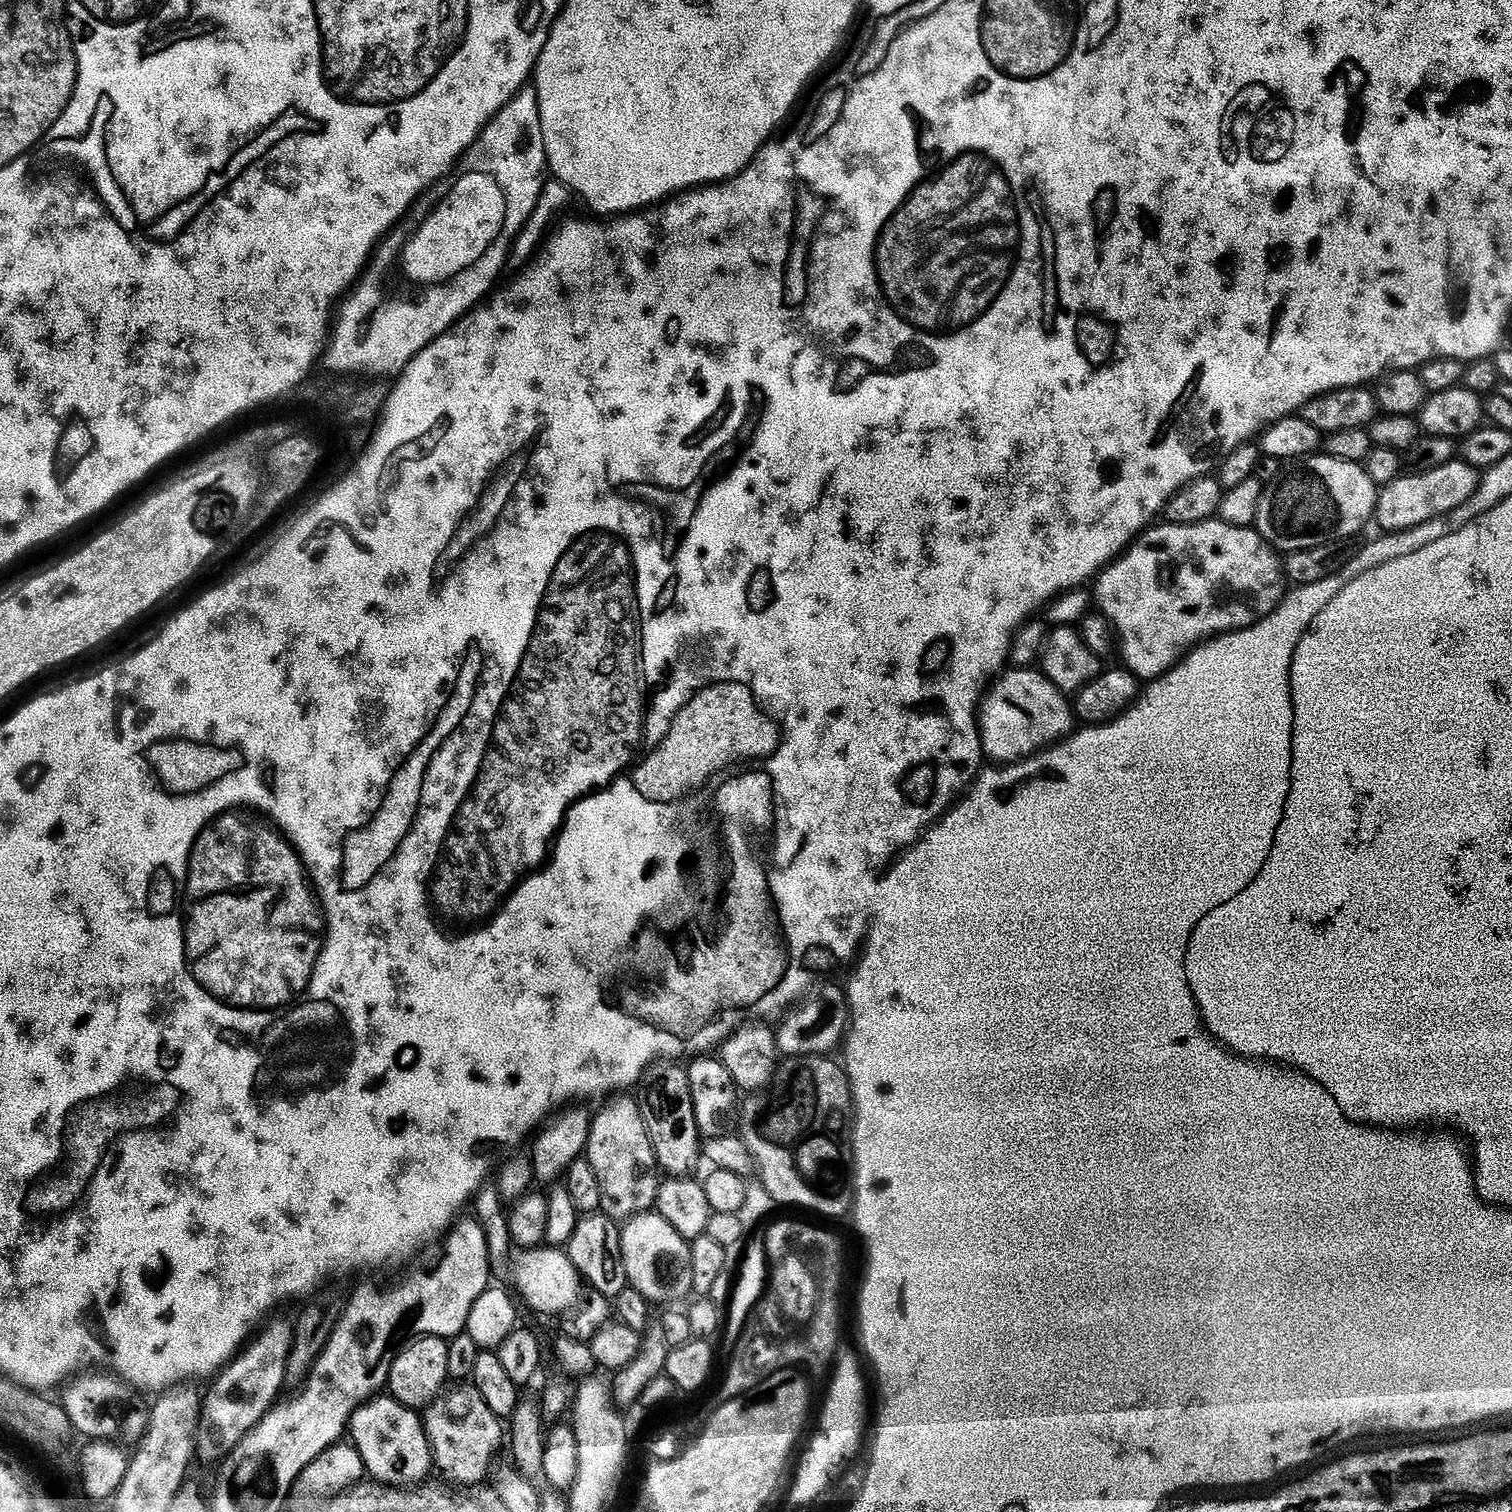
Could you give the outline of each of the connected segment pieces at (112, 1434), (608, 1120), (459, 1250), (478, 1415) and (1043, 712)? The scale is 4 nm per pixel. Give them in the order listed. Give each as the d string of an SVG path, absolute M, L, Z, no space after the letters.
M84 1372L77 1375L69 1381L69 1384L63 1389L64 1400L62 1399L62 1407L67 1418L70 1420L71 1427L84 1435L88 1440L109 1440L120 1441L123 1445L137 1445L144 1437L150 1420L149 1411L144 1408L136 1408L130 1411L122 1424L119 1424L117 1418L109 1414L104 1408L110 1404L110 1398L122 1398L127 1392L130 1392L129 1387L112 1374L90 1374Z
M618 1094L606 1103L592 1118L584 1158L599 1183L601 1213L614 1220L624 1220L655 1205L660 1178L637 1099L628 1097L628 1094Z
M462 1220L453 1223L443 1241L444 1253L429 1272L412 1272L401 1284L396 1284L385 1292L372 1284L364 1284L349 1298L336 1329L329 1334L324 1349L315 1357L320 1368L311 1365L307 1378L312 1381L312 1388L348 1388L348 1408L359 1408L365 1401L379 1397L387 1389L388 1365L398 1346L422 1336L453 1338L465 1331L474 1302L490 1287L488 1279L494 1273L494 1267L488 1259L488 1233L485 1225L481 1221L479 1224L476 1220Z
M464 1382L452 1387L440 1393L425 1409L424 1428L437 1471L458 1484L474 1486L489 1477L493 1467L492 1456L501 1444L503 1447L506 1430L503 1421L493 1414L472 1384Z
M1007 672L995 681L996 685L993 683L987 689L978 705L980 744L984 747L985 757L1000 766L1035 756L1065 739L1074 728L1074 708L1069 697L1059 692L1043 672Z

